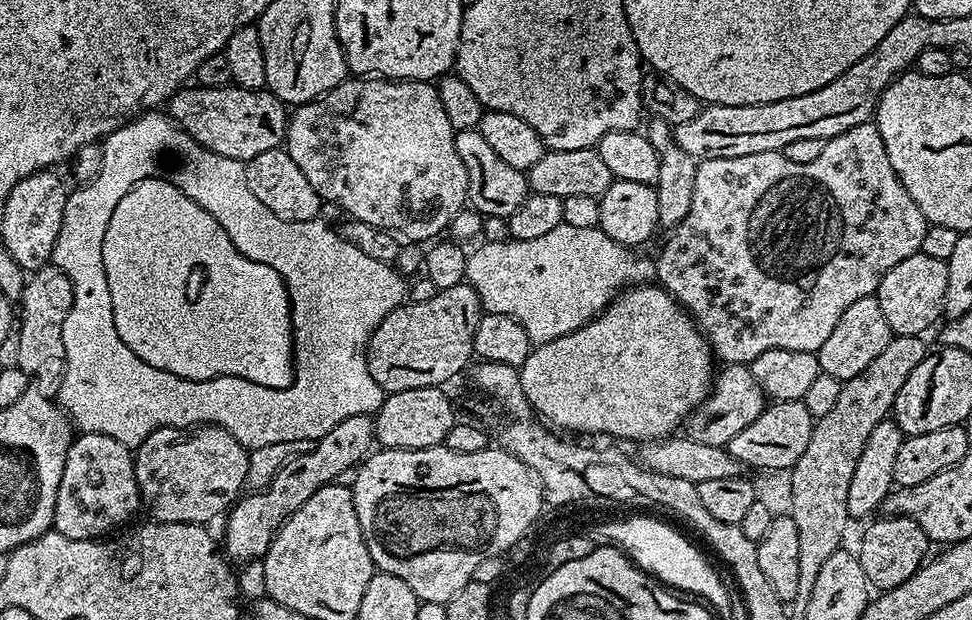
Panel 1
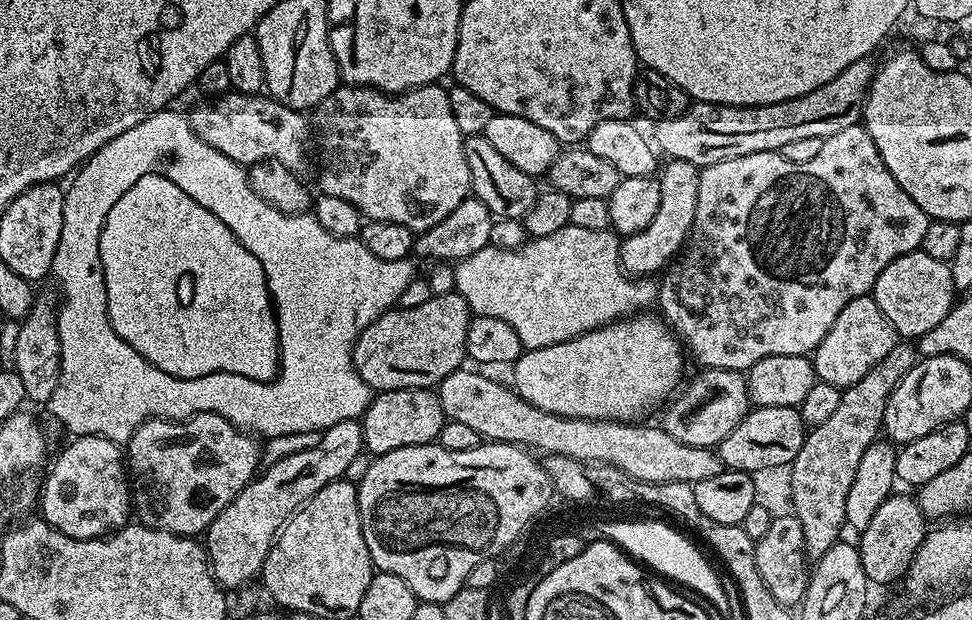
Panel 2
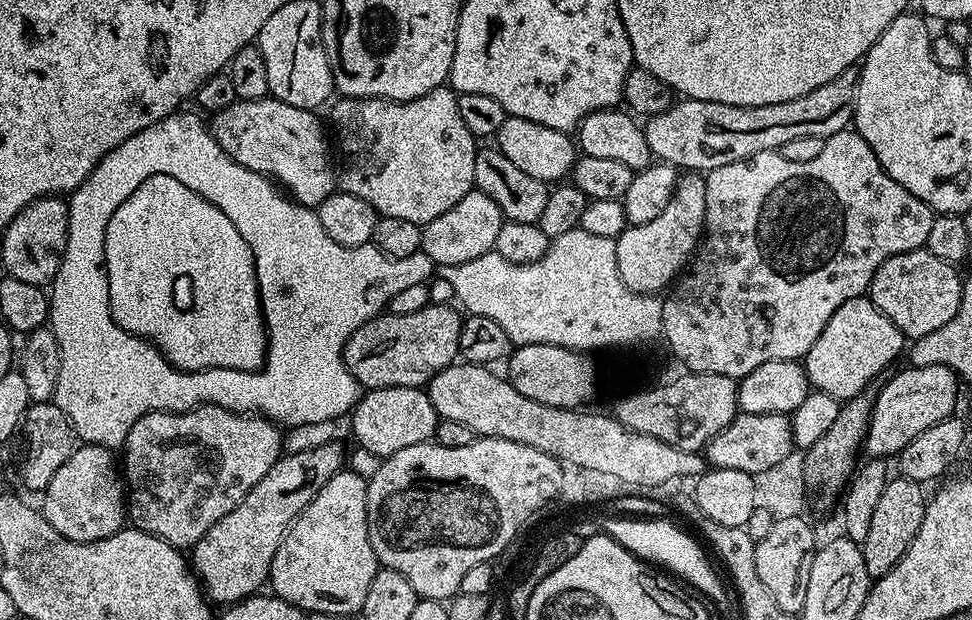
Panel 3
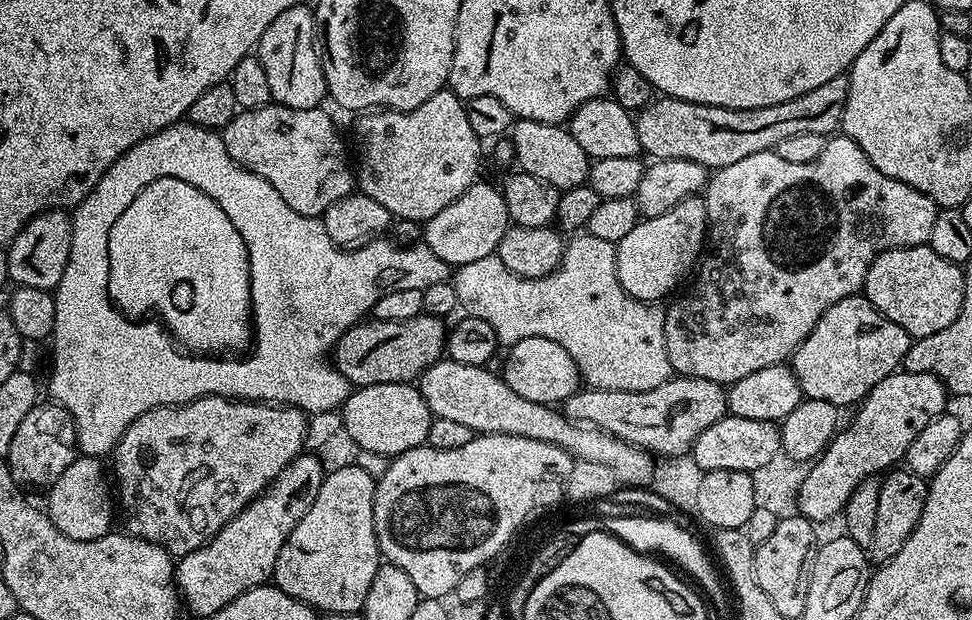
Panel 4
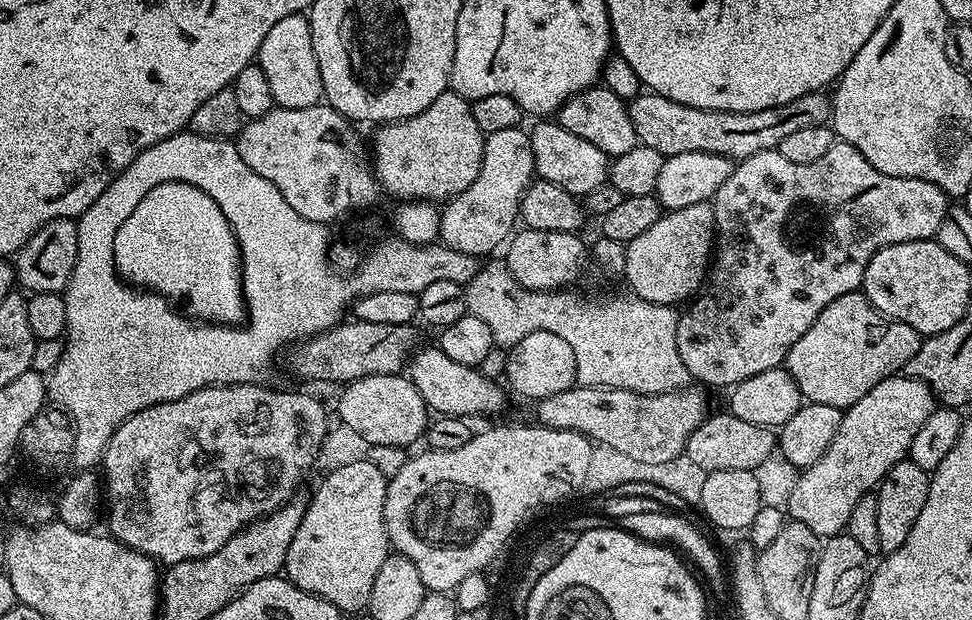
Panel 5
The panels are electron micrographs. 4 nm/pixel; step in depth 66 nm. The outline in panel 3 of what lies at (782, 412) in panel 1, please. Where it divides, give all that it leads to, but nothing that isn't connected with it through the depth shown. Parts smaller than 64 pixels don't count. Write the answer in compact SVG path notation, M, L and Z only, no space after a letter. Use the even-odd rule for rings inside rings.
M740 412L708 443L706 460L713 468L742 470L753 474L777 466L794 451L792 422L782 414L746 414Z

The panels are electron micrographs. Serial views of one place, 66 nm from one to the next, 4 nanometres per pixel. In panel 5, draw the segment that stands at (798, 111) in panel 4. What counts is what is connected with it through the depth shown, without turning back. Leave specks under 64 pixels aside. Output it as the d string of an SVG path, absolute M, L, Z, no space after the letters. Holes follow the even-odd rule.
M821 90L802 94L802 98L794 98L794 102L786 102L770 110L723 112L686 106L665 96L639 94L628 104L628 113L630 122L634 122L637 141L650 150L658 150L658 154L666 158L674 154L705 152L739 162L771 148L779 149L782 138L794 130L828 124L832 119L832 98L827 91Z

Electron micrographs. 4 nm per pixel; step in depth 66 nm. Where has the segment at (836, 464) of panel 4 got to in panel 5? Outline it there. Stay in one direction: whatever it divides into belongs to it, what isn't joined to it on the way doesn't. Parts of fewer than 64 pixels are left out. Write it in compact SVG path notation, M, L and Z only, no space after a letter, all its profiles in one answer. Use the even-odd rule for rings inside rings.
M897 374L878 382L870 394L843 409L844 417L838 422L838 431L826 454L799 473L788 500L787 515L802 522L802 526L810 526L821 538L841 535L856 503L869 495L898 461L907 457L914 434L918 434L922 422L930 418L937 406L936 397L920 380Z

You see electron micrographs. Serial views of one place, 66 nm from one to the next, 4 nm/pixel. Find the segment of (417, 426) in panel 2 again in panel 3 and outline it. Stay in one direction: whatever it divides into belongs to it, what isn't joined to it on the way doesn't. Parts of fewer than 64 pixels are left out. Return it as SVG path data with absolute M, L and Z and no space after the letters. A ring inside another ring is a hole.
M390 386L365 391L350 413L352 436L375 458L393 456L406 446L427 444L435 437L438 417L424 388Z

